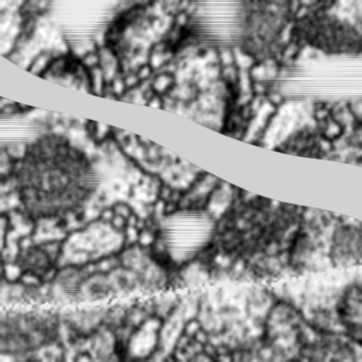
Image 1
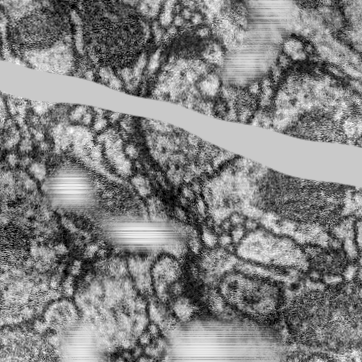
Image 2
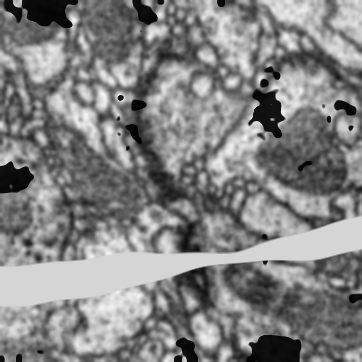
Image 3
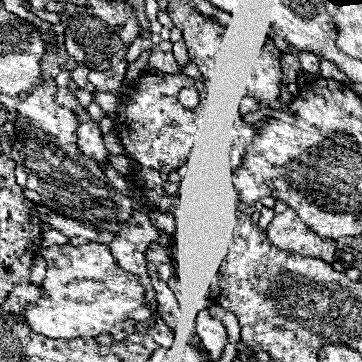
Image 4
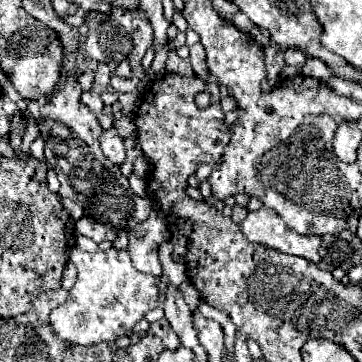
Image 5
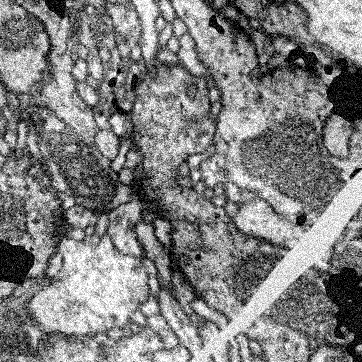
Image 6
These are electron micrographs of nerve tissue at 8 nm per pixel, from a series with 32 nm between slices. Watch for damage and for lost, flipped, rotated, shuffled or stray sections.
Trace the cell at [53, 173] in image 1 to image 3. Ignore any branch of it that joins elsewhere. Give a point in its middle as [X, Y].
[287, 144]

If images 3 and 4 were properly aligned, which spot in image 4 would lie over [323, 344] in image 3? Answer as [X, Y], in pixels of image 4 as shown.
[339, 337]

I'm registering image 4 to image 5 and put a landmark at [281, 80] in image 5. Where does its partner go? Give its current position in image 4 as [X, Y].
[301, 83]

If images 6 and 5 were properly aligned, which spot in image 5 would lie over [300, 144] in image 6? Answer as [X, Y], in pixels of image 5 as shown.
[308, 152]

